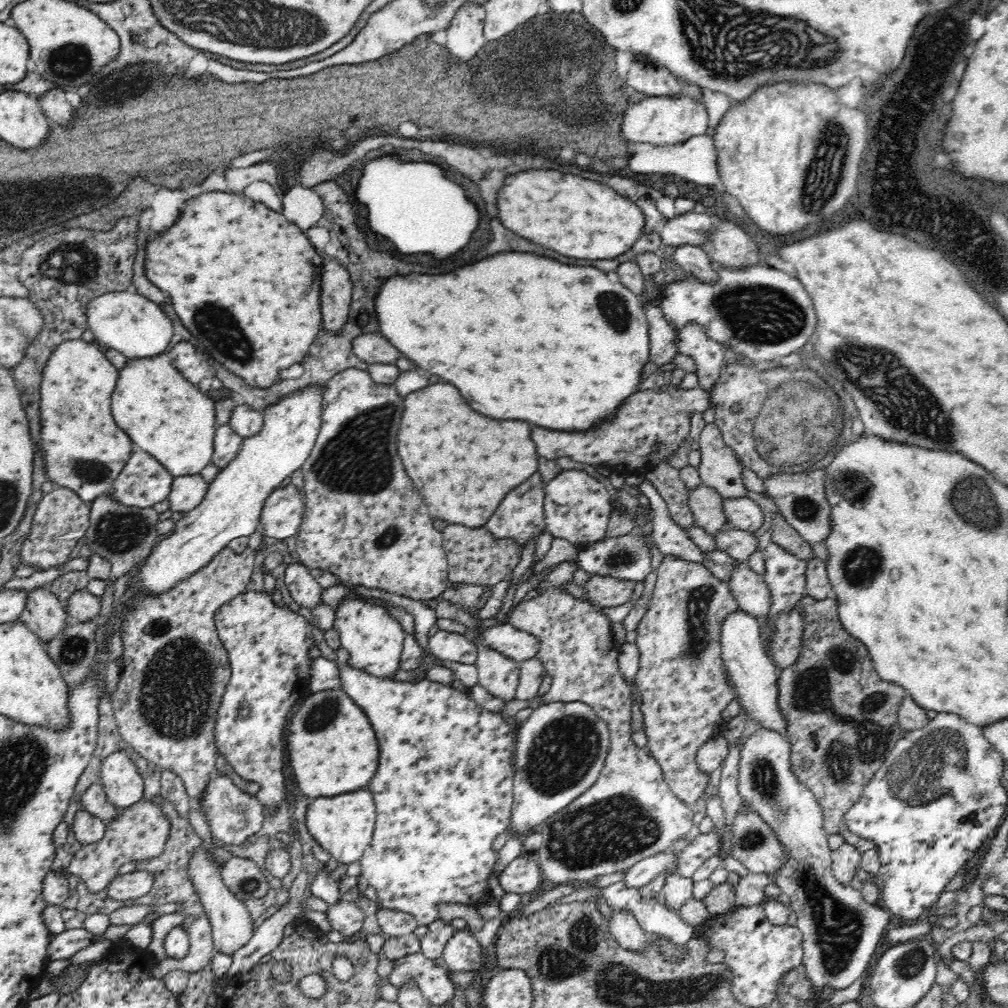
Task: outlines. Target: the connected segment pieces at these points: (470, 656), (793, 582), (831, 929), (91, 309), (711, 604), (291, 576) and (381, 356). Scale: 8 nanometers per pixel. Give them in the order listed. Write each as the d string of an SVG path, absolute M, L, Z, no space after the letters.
M439 630L429 636L427 648L432 656L440 660L474 664L477 659L477 647L462 633Z
M772 543L768 544L768 546L762 550L762 554L765 566L762 575L764 575L764 581L766 581L768 589L770 589L771 608L764 616L756 617L756 622L758 622L758 629L760 629L762 649L764 649L766 657L776 665L775 662L773 662L771 652L769 652L771 649L769 648L771 638L775 635L775 616L778 615L779 617L782 613L792 612L792 610L795 610L796 606L798 606L798 602L805 596L804 572L806 572L806 561Z
M748 723L744 742L740 744L737 774L738 795L742 804L758 814L762 821L774 831L778 843L784 847L784 864L774 874L749 872L742 876L735 891L735 904L739 904L739 906L761 904L763 889L768 884L776 884L780 892L789 896L791 914L796 914L797 927L802 933L803 962L800 966L804 968L808 981L817 990L819 996L825 987L832 987L836 992L852 986L863 976L876 952L878 942L883 942L888 930L886 926L890 922L890 914L880 903L869 904L864 901L860 891L838 882L834 877L831 869L832 850L828 847L828 834L823 827L824 810L820 808L814 793L804 783L798 781L796 775L790 770L790 748L790 742L785 735L771 728L753 726Z
M110 290L90 298L86 306L86 323L94 333L94 341L103 349L118 350L127 358L150 358L165 352L171 346L175 329L160 305L138 292L126 290Z
M665 556L656 570L656 582L648 610L637 626L638 672L634 678L640 696L648 749L663 770L663 779L676 798L694 805L708 786L709 774L700 770L696 752L702 744L722 733L720 712L734 699L726 682L726 665L720 658L720 624L724 616L739 610L728 583L718 580L700 562Z
M301 563L288 564L284 569L284 583L292 599L308 609L322 604L320 592L324 588L318 585L310 569Z
M366 332L352 338L352 351L354 355L369 364L383 362L392 364L400 351L394 348L388 339L378 333Z

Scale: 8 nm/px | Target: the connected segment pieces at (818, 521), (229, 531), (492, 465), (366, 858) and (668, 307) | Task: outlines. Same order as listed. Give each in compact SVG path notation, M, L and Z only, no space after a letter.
M816 469L809 472L779 472L761 479L765 495L776 507L777 513L786 519L786 523L799 533L799 536L808 543L822 543L830 533L830 512L825 494L825 472Z
M326 382L308 384L260 410L260 430L252 436L242 437L238 454L210 482L203 502L196 509L181 513L182 517L174 523L172 534L155 543L150 554L142 558L122 594L123 615L118 617L122 626L125 617L132 614L138 602L167 593L206 566L222 549L229 547L232 540L248 537L256 530L266 498L286 478L303 467L314 448L321 427L323 390L326 385Z
M430 384L404 398L404 416L398 432L398 454L414 488L424 496L434 518L472 529L482 526L504 500L504 496L520 482L530 478L538 467L536 446L530 440L528 422L504 422L484 418L472 410L452 384Z
M349 663L338 665L338 677L340 677L340 687L358 705L368 721L372 722L372 729L378 738L380 746L380 768L376 770L376 778L368 784L368 791L374 798L376 818L372 840L366 846L362 858L361 874L366 878L370 886L374 886L377 892L380 905L384 908L399 910L400 912L411 914L416 918L416 924L427 925L440 919L438 904L451 902L452 904L466 904L466 906L478 905L486 901L489 893L489 884L492 880L492 868L496 864L496 854L492 850L492 842L496 840L498 834L505 832L506 826L510 824L510 808L513 800L513 776L514 767L512 755L514 755L514 741L516 731L506 724L506 720L500 713L486 710L480 706L466 691L452 687L450 684L424 680L418 682L400 682L389 678L378 678L373 674L368 674L359 668L350 667Z
M756 263L746 264L742 269L732 269L723 264L716 264L716 278L714 280L700 280L692 274L686 273L682 280L673 280L664 283L659 288L655 301L662 309L662 315L666 323L670 323L676 334L681 328L690 323L696 323L706 333L708 338L720 343L725 350L730 349L740 354L743 359L774 360L782 356L788 356L802 348L810 336L816 330L816 314L812 300L804 292L802 284L776 268L760 266Z

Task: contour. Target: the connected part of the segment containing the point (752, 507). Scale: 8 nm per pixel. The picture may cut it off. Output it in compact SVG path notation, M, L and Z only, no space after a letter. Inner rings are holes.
M746 497L724 499L722 513L730 527L752 534L758 532L764 522L760 506Z

